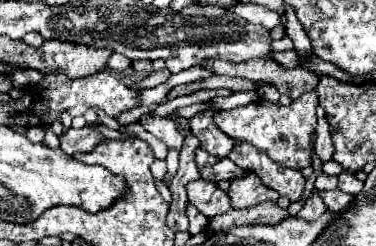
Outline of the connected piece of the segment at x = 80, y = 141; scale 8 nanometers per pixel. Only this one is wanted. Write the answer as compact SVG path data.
M70 128L60 136L60 144L62 144L62 152L66 154L74 154L74 152L90 152L98 142L102 142L104 136L90 130L90 128Z

